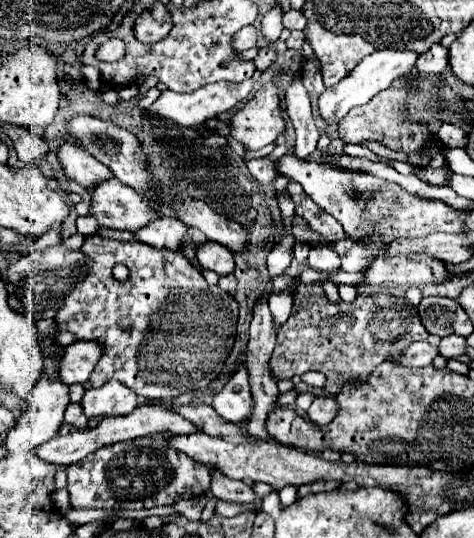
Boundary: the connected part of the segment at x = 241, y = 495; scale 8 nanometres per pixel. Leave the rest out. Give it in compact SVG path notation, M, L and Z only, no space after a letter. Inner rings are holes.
M212 474L210 490L220 500L228 500L228 502L256 502L260 506L260 500L252 492L250 486L246 486L244 482L232 482L232 480L224 478L224 474Z

